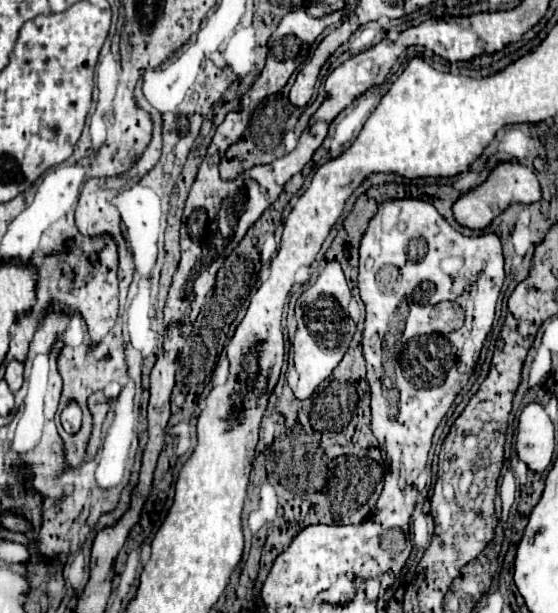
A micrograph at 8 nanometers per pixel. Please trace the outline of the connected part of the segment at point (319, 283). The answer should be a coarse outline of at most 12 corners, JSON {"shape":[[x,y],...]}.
{"shape":[[328,262],[296,302],[296,398],[332,374],[356,332]]}

